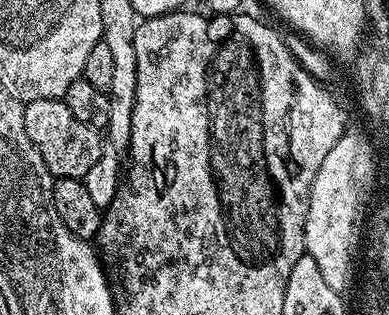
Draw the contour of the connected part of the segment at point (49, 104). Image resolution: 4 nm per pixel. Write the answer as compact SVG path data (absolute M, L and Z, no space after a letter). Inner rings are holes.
M65 99L28 100L25 101L22 113L24 114L24 130L36 146L51 176L82 180L88 174L88 170L96 166L96 158L100 158L102 153L103 137L98 137L101 136L99 129L84 126L84 122L76 122L76 118L72 118L72 110L68 110Z

